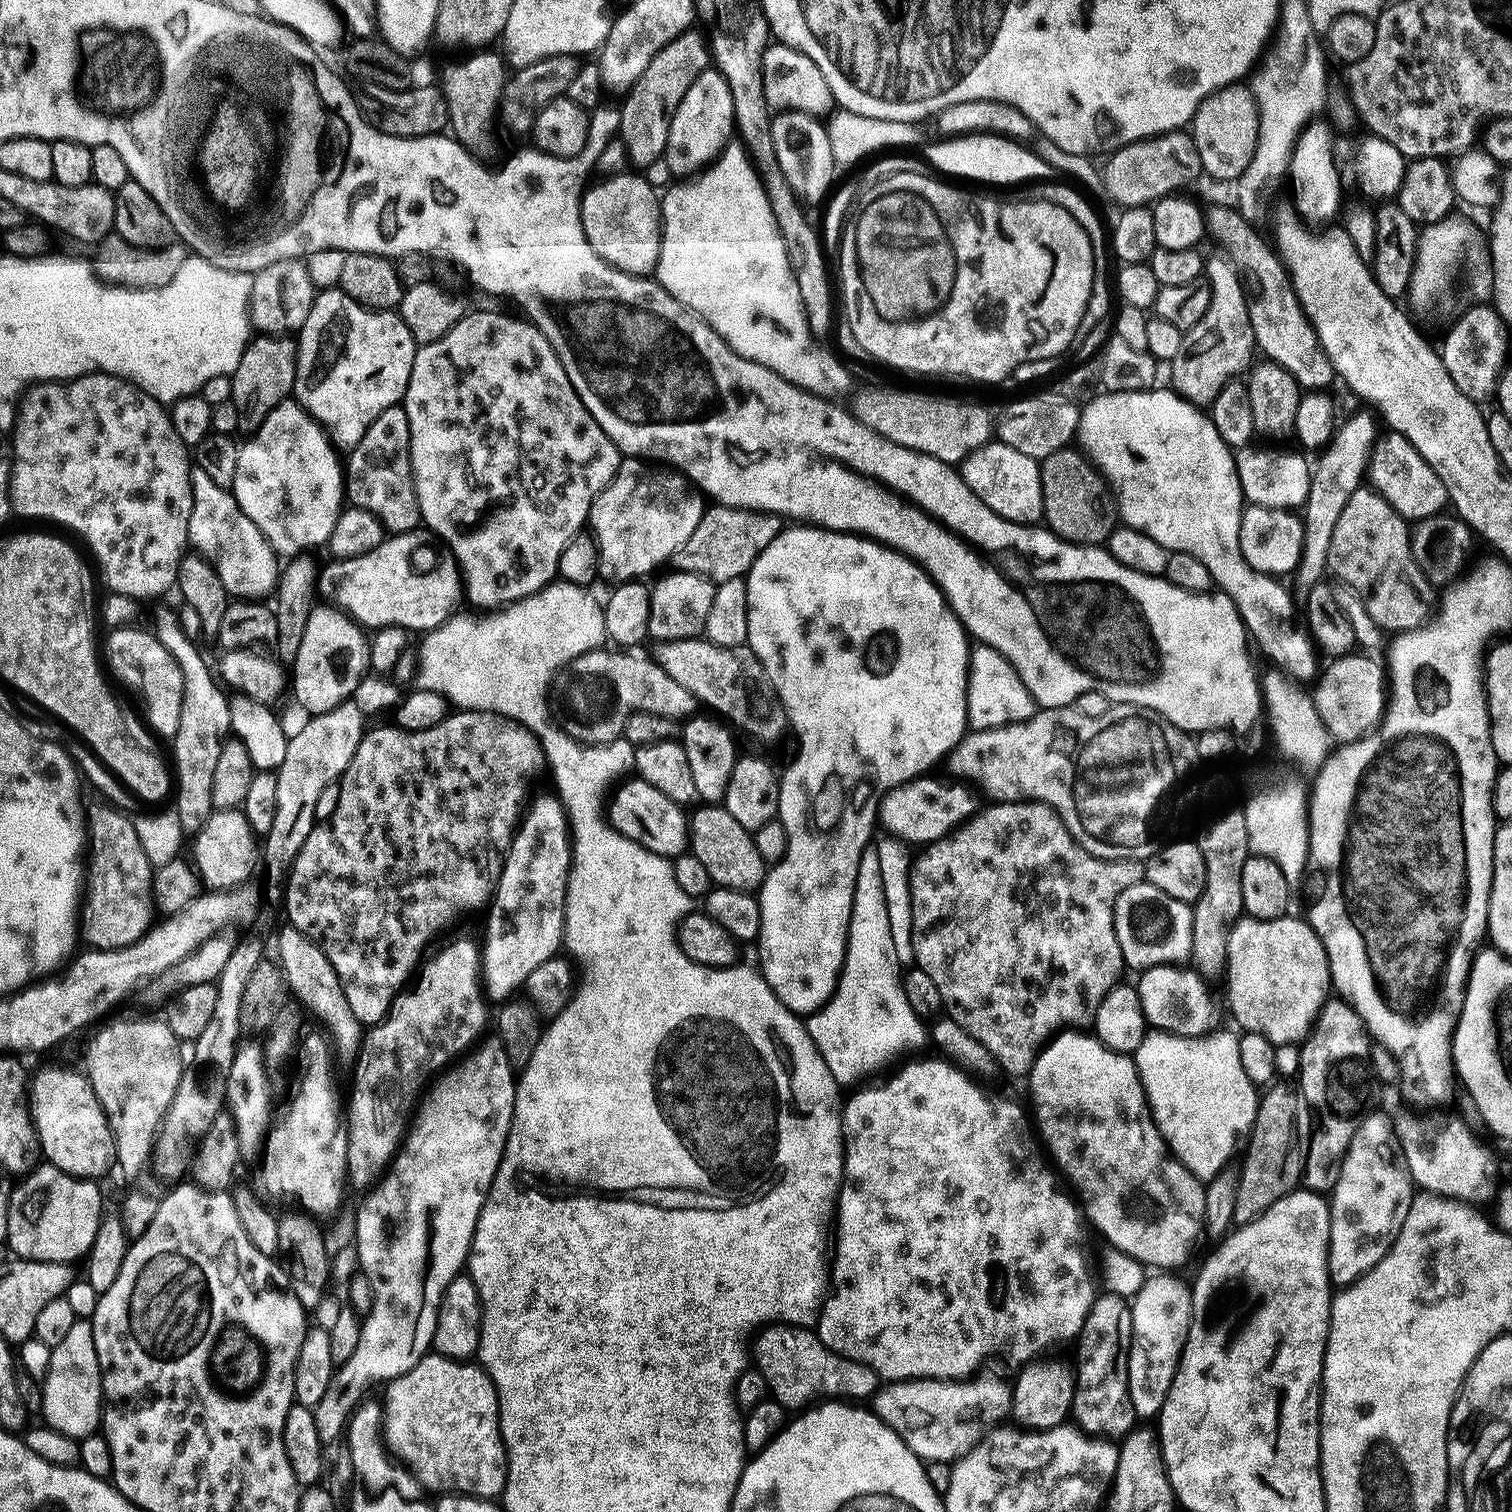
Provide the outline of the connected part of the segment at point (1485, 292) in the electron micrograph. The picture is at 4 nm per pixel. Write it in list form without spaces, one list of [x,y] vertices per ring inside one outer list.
[[[1449,214],[1438,224],[1427,225],[1416,242],[1416,261],[1408,282],[1406,300],[1412,303],[1411,311],[1420,316],[1448,316],[1457,311],[1456,287],[1464,276],[1464,292],[1469,301],[1484,302],[1492,296],[1492,270],[1490,256],[1480,245],[1476,228],[1464,216]]]

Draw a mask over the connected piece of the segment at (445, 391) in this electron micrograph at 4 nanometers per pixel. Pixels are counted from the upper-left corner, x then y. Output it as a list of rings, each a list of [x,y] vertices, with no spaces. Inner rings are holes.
[[[472,312],[460,320],[438,342],[419,345],[416,349],[414,366],[410,370],[410,382],[402,406],[410,422],[410,454],[412,455],[412,483],[416,485],[416,497],[420,507],[423,527],[437,532],[452,547],[454,557],[463,579],[466,581],[466,600],[482,604],[491,609],[506,606],[540,591],[546,584],[553,583],[557,575],[560,555],[572,537],[588,524],[588,512],[596,496],[610,483],[620,468],[622,453],[614,441],[604,433],[602,426],[586,410],[582,398],[574,390],[558,354],[550,342],[527,319],[515,320],[500,312]]]

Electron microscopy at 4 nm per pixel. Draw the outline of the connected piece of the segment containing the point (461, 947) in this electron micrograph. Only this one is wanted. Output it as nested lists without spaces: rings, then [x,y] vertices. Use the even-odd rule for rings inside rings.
[[[456,940],[426,964],[419,971],[420,981],[397,995],[391,1011],[367,1033],[361,1045],[348,1118],[346,1114],[346,1180],[356,1188],[371,1189],[384,1175],[406,1135],[410,1113],[426,1085],[473,1043],[472,1038],[490,1020],[490,1012],[488,1016],[484,1009],[486,1000],[480,981],[482,952],[477,945],[475,948],[468,940]]]

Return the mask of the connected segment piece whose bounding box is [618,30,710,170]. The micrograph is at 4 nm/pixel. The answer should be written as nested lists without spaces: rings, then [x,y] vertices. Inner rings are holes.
[[[689,30],[662,46],[662,50],[650,58],[650,66],[642,70],[623,97],[624,104],[619,105],[618,136],[624,142],[628,164],[636,167],[633,169],[643,170],[650,166],[650,162],[663,157],[670,134],[670,122],[674,118],[674,110],[678,110],[678,102],[686,98],[686,90],[694,86],[696,79],[709,71],[710,48],[705,37],[701,33],[700,36],[696,30]]]

